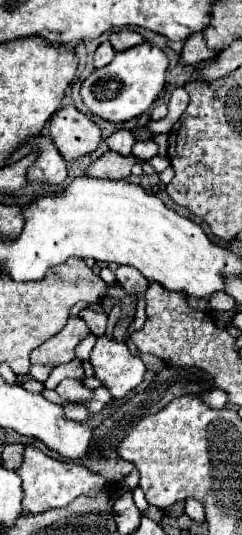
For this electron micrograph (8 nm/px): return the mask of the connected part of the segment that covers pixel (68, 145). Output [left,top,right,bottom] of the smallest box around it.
[50,105,100,161]

